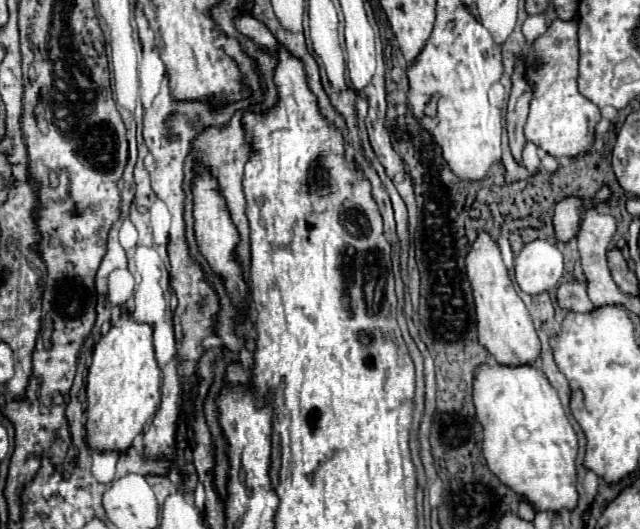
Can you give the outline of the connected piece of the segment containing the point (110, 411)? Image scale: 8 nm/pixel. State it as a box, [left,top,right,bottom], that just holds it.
[86,315,160,453]

